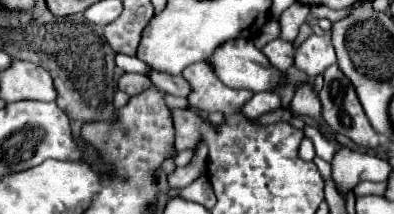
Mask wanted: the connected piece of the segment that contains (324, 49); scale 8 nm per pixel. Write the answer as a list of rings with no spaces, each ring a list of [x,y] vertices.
[[[312,34],[297,49],[294,57],[294,66],[314,78],[325,68],[335,64],[335,50],[329,36]]]

